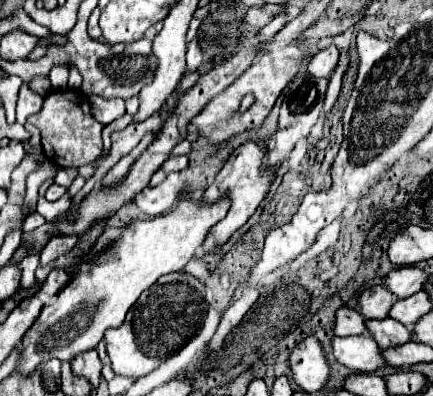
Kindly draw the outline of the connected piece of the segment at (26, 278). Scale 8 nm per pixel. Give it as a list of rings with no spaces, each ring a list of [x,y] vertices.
[[[31,251],[25,259],[19,261],[19,271],[21,271],[21,289],[31,289],[37,285],[35,279],[35,269],[39,267],[39,251]]]

